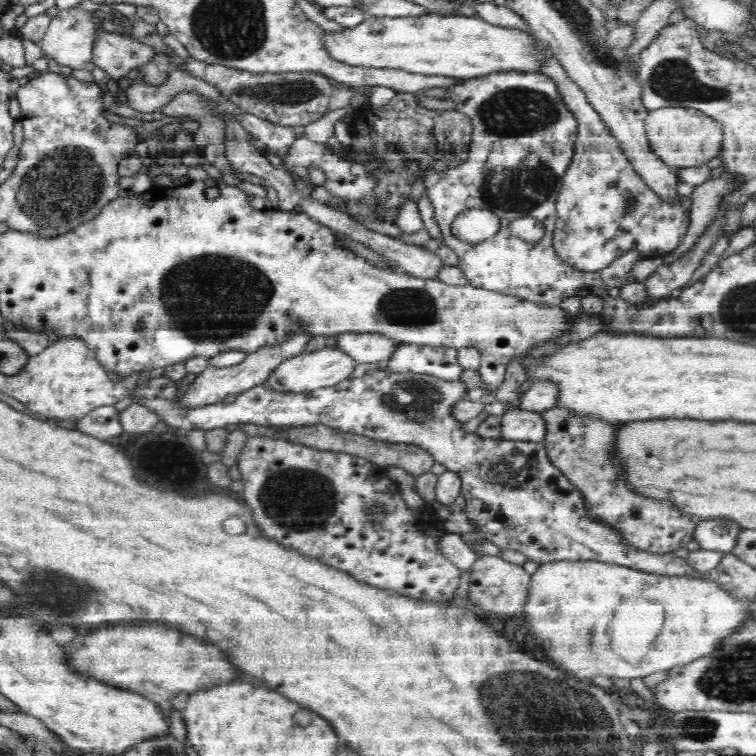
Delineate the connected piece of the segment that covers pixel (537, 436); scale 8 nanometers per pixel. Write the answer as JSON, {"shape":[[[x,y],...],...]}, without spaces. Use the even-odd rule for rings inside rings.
{"shape":[[[517,408],[500,417],[502,439],[541,442],[544,438],[545,422],[536,411]]]}

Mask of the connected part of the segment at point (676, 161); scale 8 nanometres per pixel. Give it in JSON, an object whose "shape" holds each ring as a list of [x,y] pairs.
{"shape":[[[671,104],[649,110],[643,121],[652,153],[666,165],[680,169],[718,162],[723,150],[723,130],[702,111]]]}

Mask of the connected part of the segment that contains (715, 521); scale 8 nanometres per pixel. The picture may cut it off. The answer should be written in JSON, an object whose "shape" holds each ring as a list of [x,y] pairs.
{"shape":[[[710,518],[704,520],[696,530],[693,538],[700,544],[701,549],[731,552],[745,529],[734,522],[724,518]]]}

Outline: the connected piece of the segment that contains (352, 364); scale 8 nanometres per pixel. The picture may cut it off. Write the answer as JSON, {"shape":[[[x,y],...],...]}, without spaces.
{"shape":[[[337,345],[325,346],[321,350],[288,358],[264,383],[285,391],[309,391],[318,387],[329,387],[350,378],[354,374],[357,363],[352,355]]]}

